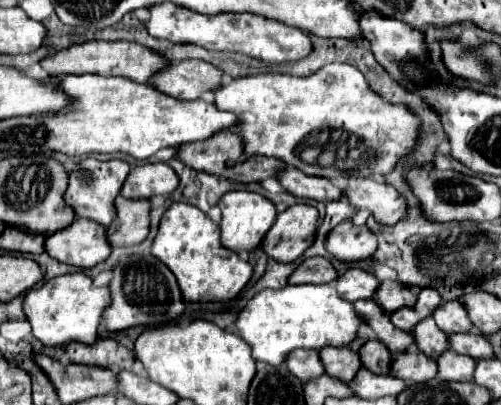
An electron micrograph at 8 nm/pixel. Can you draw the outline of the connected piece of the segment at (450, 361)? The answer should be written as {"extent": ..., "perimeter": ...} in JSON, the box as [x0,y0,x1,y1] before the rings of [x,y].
{"extent":[437,350,475,382],"perimeter":[[[453,350],[443,352],[443,356],[437,358],[437,364],[439,364],[437,378],[457,380],[457,382],[469,382],[473,376],[473,368],[475,368],[475,362],[471,356],[461,356]]]}

